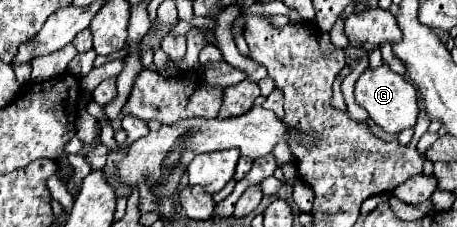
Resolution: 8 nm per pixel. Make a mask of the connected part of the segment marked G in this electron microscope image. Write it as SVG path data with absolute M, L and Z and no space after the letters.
M379 65L375 69L367 67L355 85L355 101L369 113L369 117L381 125L387 133L399 133L417 123L419 105L417 105L417 89L399 73L391 71L389 65Z

